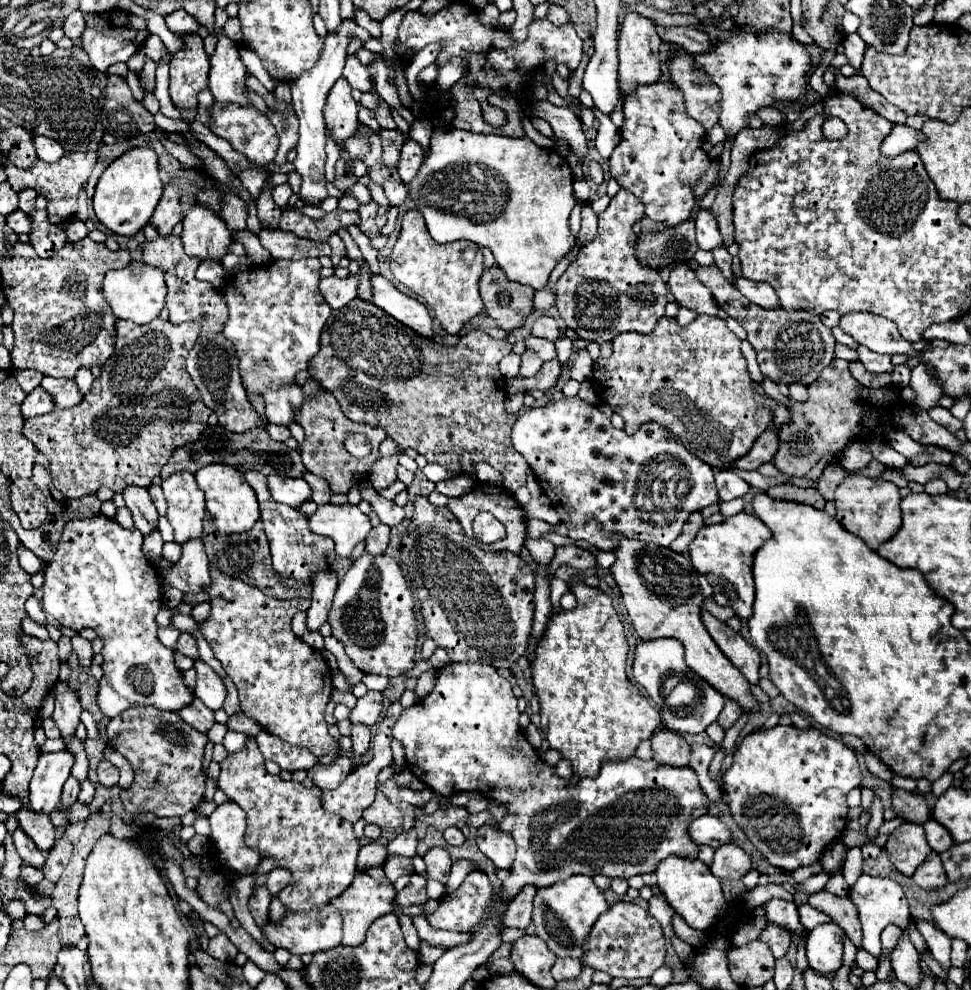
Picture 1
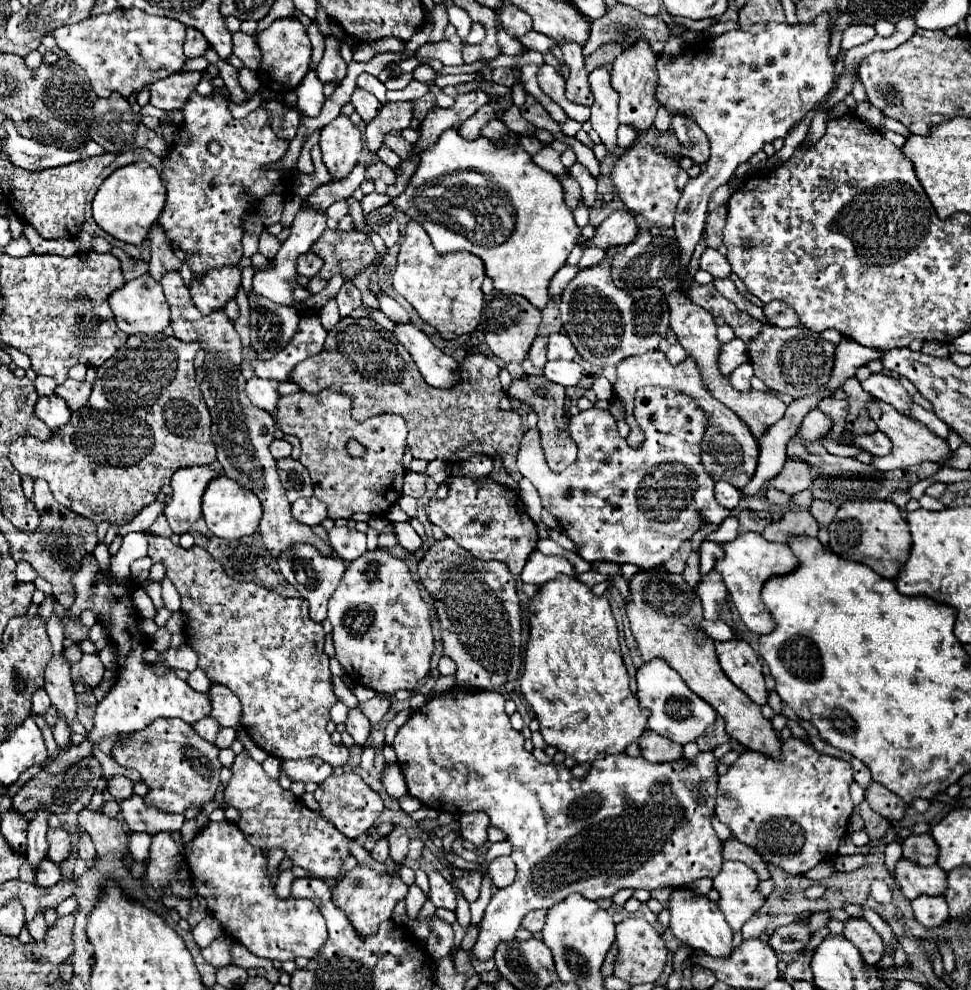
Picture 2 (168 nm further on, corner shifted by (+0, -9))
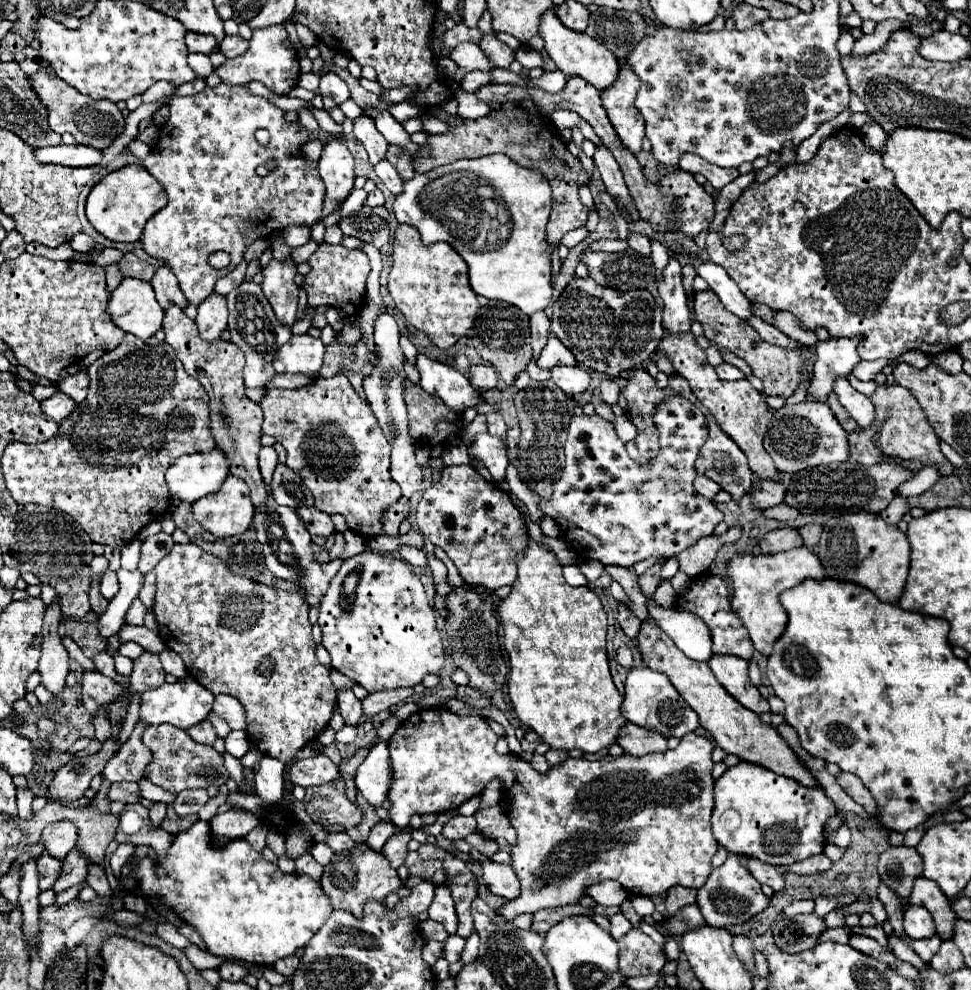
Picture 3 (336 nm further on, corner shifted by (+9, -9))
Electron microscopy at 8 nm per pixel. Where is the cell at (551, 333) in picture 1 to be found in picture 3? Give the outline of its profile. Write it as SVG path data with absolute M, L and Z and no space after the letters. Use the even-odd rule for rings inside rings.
M549 337L549 343L545 345L545 349L541 351L541 355L535 361L541 369L553 369L557 365L577 365L577 359L573 357L573 353L559 343L557 337Z

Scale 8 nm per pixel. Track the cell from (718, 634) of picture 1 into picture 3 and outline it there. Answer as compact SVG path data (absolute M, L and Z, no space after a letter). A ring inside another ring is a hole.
M711 657L711 671L719 679L719 683L733 695L745 709L761 715L769 713L769 703L761 697L759 689L751 683L747 673L747 663L737 657Z

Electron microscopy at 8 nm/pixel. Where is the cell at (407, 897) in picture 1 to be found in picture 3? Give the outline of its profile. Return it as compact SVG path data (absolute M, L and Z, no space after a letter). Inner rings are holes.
M427 941L425 949L423 949L423 959L433 967L439 957L441 957L441 943L437 943L437 941Z

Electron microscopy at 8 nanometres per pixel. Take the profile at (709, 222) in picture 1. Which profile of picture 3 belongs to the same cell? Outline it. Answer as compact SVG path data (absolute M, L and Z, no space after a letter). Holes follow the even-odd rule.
M705 261L703 265L699 265L697 275L701 275L711 291L721 299L721 303L725 305L727 311L735 313L739 319L749 321L753 317L753 309L751 309L751 301L739 291L739 287L733 283L733 279L727 275L727 271L723 271L719 265Z

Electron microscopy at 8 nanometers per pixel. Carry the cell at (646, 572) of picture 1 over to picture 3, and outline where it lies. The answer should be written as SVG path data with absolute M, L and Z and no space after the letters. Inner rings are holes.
M653 619L647 623L641 623L641 631L637 637L637 647L641 651L643 663L651 667L653 671L661 671L669 677L669 681L675 685L679 695L687 701L687 705L699 715L699 725L707 729L715 741L725 753L737 755L741 761L765 767L777 775L785 775L789 779L795 779L797 783L805 787L819 787L819 781L809 773L809 769L797 759L793 749L781 739L777 729L771 725L763 725L757 713L747 711L741 707L715 679L707 663L691 661L685 653L681 653L675 643L657 627Z

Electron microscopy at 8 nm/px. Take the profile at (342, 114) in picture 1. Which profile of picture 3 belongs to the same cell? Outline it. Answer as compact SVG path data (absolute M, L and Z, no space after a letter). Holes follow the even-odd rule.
M341 139L325 143L319 159L319 173L327 187L325 201L323 201L325 217L331 215L353 191L353 181L355 181L353 165L355 165L353 155L341 143Z

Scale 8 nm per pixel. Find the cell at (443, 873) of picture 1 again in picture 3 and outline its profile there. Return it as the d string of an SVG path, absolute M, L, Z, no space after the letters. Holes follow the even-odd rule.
M445 885L435 887L435 899L429 907L429 919L441 923L449 935L457 933L457 917L455 917L455 905L451 901L451 893Z

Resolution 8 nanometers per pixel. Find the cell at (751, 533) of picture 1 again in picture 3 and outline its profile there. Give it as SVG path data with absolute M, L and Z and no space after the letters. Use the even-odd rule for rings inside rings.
M799 547L789 553L777 553L769 557L737 555L727 565L727 573L733 581L733 611L741 617L743 625L747 627L751 641L755 643L755 649L765 657L771 655L775 641L779 639L779 635L783 635L787 625L787 611L783 609L779 595L805 579L821 581L825 577L817 555L811 553L807 547Z

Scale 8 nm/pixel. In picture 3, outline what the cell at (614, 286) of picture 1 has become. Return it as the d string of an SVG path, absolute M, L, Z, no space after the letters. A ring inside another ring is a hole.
M575 277L565 287L559 301L561 303L553 305L553 315L551 315L551 331L553 331L553 335L563 345L567 345L567 349L571 349L571 353L575 355L575 359L583 367L589 367L593 371L605 373L611 379L617 379L623 371L641 367L655 353L657 345L661 343L661 339L665 335L665 331L661 327L661 307L657 305L657 301L653 299L653 295L647 289L619 293L619 291L611 291L607 287L595 285L595 281L591 281L589 277L585 277L585 279Z

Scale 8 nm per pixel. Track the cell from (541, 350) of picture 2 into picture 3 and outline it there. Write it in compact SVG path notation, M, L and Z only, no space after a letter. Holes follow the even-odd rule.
M537 311L535 315L531 315L531 347L533 347L533 355L537 357L541 353L541 349L547 345L549 339L549 317L545 311Z

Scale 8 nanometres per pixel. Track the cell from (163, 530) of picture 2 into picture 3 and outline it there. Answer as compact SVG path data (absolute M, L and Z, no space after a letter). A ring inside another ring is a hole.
M157 533L157 535L151 535L143 541L143 547L141 547L141 561L137 565L137 569L147 575L171 549L173 549L173 539L171 535L167 533Z

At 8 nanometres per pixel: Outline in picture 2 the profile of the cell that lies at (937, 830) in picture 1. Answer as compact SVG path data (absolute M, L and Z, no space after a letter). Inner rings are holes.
M930 833L910 835L904 839L902 847L904 847L902 855L908 857L910 861L916 861L918 865L934 865L938 859L938 847L932 841Z

